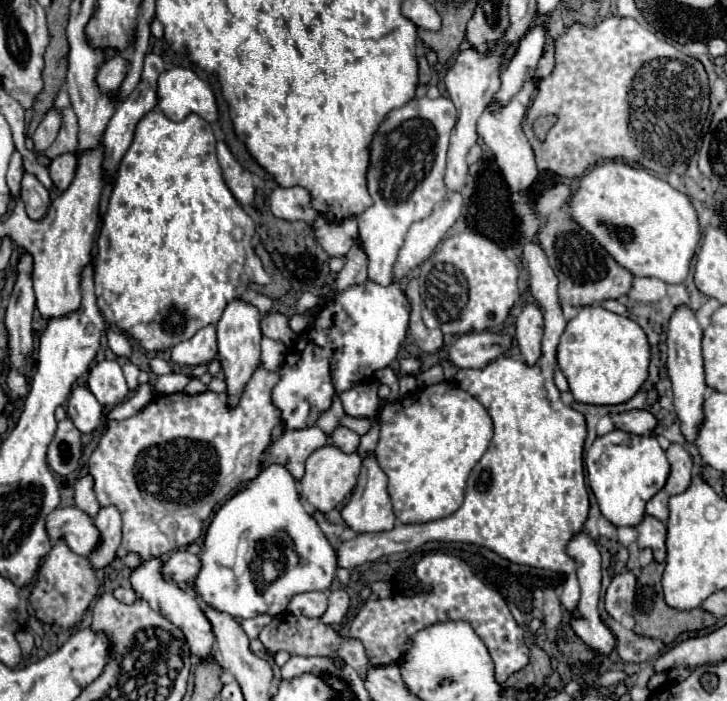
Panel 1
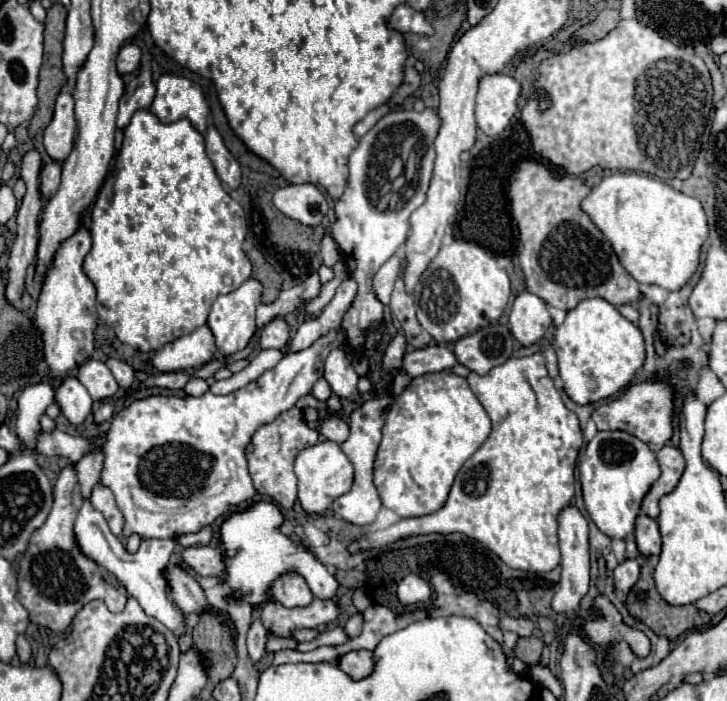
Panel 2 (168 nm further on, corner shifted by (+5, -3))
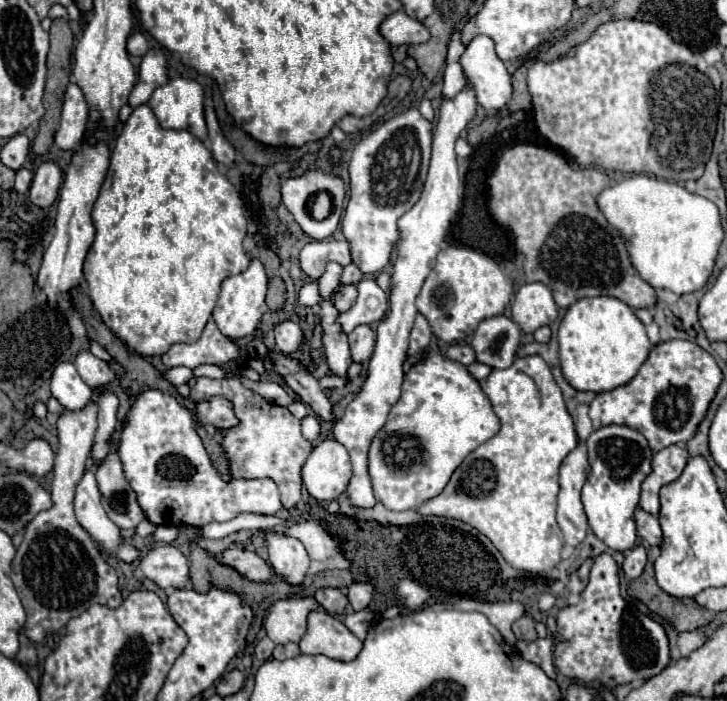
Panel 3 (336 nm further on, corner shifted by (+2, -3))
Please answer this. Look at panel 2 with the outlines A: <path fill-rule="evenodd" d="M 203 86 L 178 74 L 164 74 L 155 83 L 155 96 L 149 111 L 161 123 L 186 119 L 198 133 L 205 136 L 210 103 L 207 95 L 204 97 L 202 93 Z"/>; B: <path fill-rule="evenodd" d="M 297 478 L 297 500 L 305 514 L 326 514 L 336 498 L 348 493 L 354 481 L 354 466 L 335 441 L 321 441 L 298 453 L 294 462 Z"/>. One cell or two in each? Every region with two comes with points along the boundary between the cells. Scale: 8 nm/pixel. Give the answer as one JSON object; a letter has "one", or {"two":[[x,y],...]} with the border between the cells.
{"A":"one","B":"one"}

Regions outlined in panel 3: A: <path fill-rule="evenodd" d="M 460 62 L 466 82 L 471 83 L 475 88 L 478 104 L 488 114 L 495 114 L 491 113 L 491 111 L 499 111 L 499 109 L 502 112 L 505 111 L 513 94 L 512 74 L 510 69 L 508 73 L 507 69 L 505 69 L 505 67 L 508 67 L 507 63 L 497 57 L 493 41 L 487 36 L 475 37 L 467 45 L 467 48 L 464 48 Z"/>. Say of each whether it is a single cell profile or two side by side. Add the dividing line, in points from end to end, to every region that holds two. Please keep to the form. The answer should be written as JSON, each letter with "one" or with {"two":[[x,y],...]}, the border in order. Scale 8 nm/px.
{"A":"one"}

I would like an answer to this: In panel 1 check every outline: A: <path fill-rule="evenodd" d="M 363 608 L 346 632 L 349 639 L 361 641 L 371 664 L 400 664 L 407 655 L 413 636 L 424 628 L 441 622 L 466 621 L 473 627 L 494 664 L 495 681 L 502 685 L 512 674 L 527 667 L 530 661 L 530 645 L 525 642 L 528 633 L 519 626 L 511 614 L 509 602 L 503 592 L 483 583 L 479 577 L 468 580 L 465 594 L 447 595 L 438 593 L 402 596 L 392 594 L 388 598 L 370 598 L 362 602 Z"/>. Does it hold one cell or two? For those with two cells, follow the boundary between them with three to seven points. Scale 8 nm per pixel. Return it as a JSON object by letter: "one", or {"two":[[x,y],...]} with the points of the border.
{"A":"one"}

